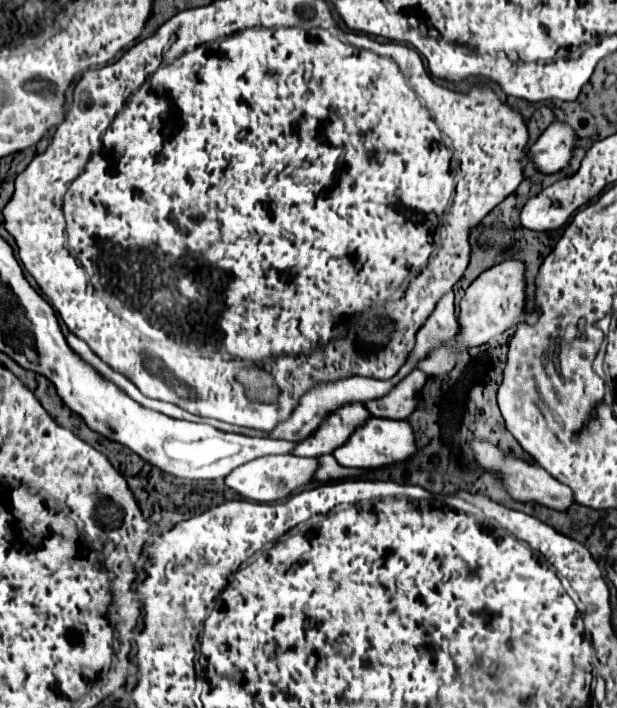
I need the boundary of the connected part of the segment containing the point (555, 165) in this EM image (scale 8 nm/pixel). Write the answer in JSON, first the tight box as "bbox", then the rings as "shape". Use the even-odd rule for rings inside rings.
{"bbox":[529,120,575,174],"shape":[[[555,120],[529,148],[529,162],[533,162],[533,166],[543,174],[559,172],[571,160],[573,138],[575,132],[571,126]]]}

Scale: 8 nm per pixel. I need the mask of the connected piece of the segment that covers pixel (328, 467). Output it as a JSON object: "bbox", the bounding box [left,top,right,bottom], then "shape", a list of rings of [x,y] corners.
{"bbox":[313,454,363,482],"shape":[[[329,454],[325,456],[317,456],[317,470],[313,474],[313,480],[317,482],[329,482],[329,480],[339,480],[339,478],[351,478],[351,476],[359,476],[363,474],[363,470],[351,470],[345,466],[339,466],[337,460]]]}

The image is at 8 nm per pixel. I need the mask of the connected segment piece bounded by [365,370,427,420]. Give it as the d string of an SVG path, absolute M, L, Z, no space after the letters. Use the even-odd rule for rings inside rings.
M413 370L383 398L365 402L365 408L369 410L371 416L377 416L377 418L405 420L415 410L415 404L425 380L427 376L423 376L419 370Z

